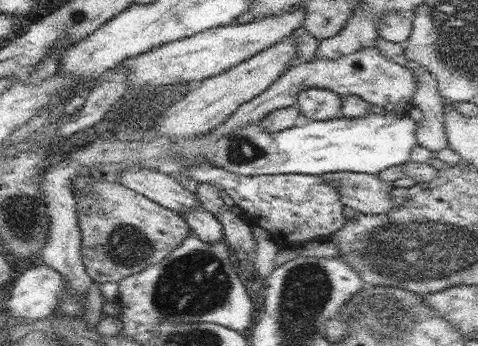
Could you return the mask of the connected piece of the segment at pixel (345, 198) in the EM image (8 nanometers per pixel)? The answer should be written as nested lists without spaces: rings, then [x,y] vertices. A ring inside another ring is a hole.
[[[328,172],[323,176],[325,182],[339,182],[338,195],[345,206],[352,207],[357,213],[388,214],[392,210],[392,184],[380,180],[378,175],[360,172]]]

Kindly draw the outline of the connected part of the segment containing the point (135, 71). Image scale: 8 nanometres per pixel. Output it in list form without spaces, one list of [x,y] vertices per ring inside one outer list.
[[[294,6],[290,12],[278,16],[263,17],[244,24],[222,25],[208,28],[192,36],[184,36],[172,42],[162,43],[134,57],[124,59],[121,66],[130,68],[128,89],[146,94],[152,86],[173,84],[193,85],[197,82],[216,76],[254,56],[281,40],[292,37],[296,28],[303,26],[306,17],[306,6]]]

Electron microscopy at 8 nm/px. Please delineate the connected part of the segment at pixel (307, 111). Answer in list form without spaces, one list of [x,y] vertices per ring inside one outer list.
[[[306,88],[299,92],[296,106],[299,112],[313,121],[328,121],[341,113],[343,98],[326,88]]]

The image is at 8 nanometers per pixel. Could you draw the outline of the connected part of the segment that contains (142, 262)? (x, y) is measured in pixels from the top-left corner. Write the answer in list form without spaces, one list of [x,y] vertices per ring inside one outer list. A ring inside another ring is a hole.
[[[81,173],[74,184],[78,224],[81,230],[81,254],[88,276],[98,284],[117,282],[147,270],[170,255],[191,235],[182,214],[126,185],[94,181]]]

